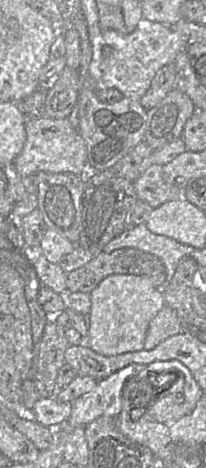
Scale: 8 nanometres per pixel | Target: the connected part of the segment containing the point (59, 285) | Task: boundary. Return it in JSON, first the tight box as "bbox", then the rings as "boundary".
{"bbox":[22,246,67,295],"boundary":[[[25,246],[22,252],[34,266],[42,286],[49,287],[61,295],[67,295],[67,273],[59,264],[49,262],[40,247]]]}

